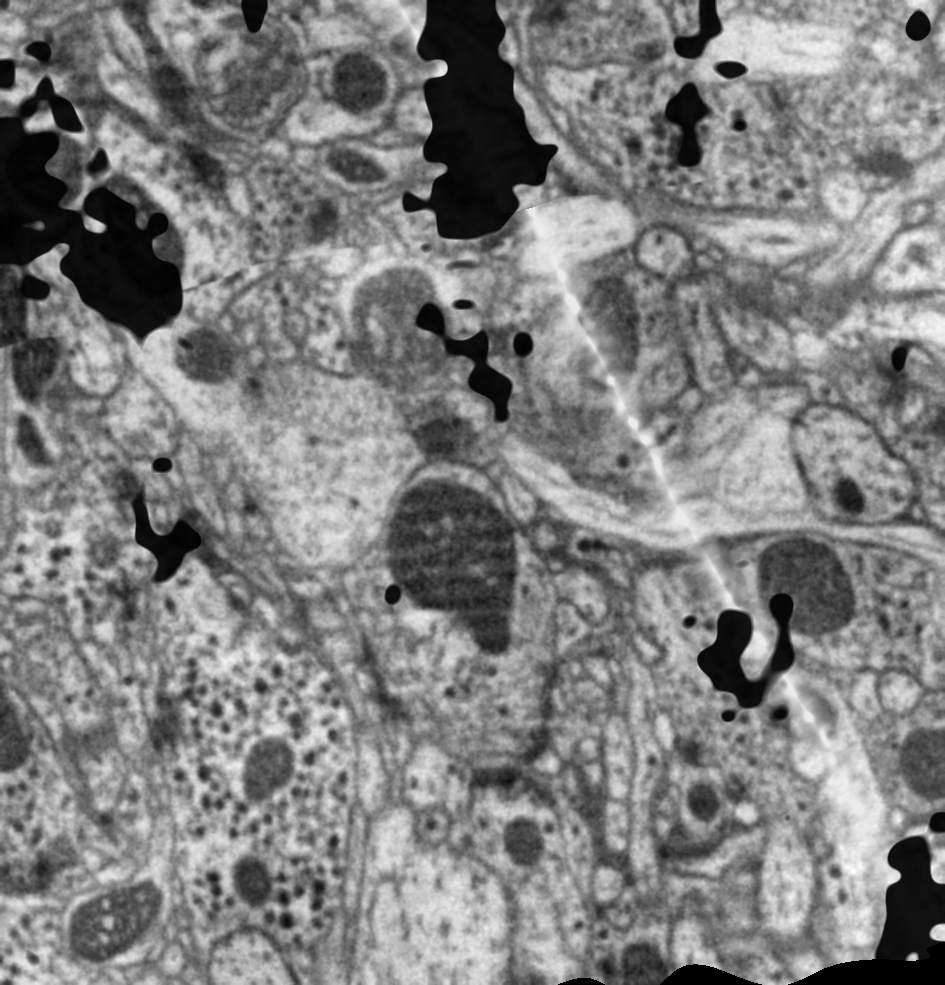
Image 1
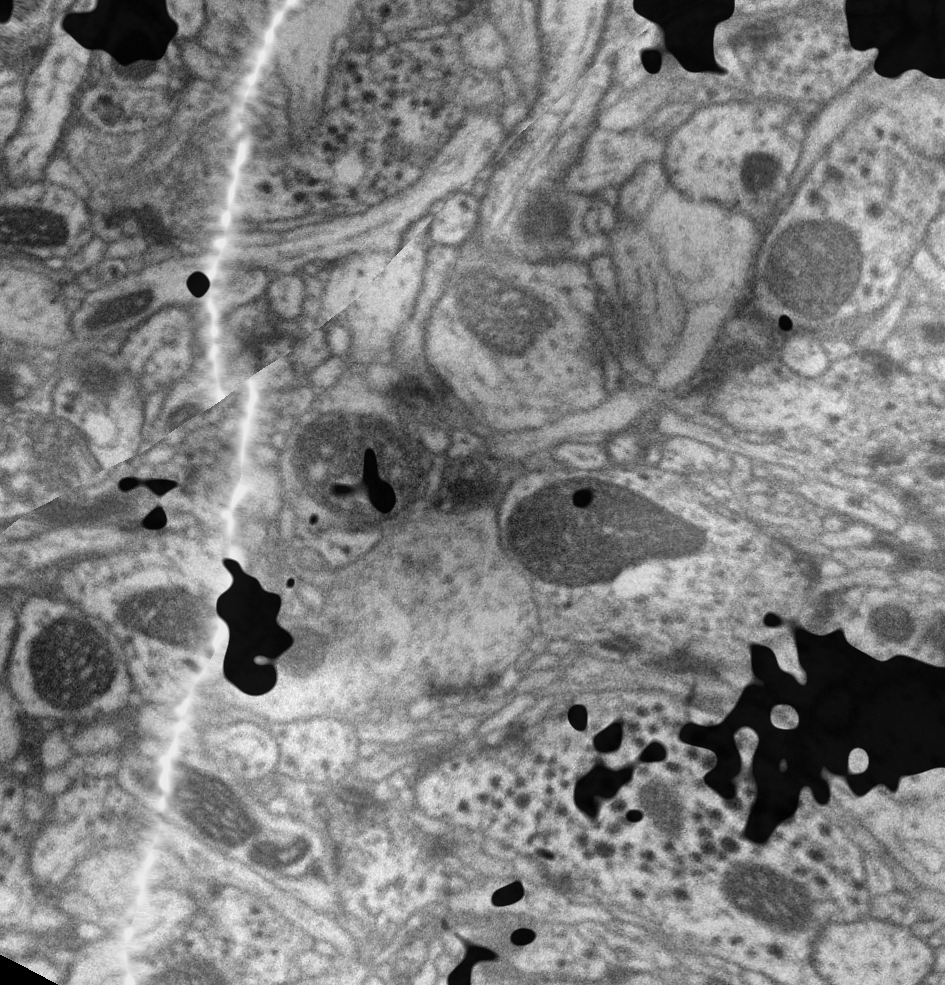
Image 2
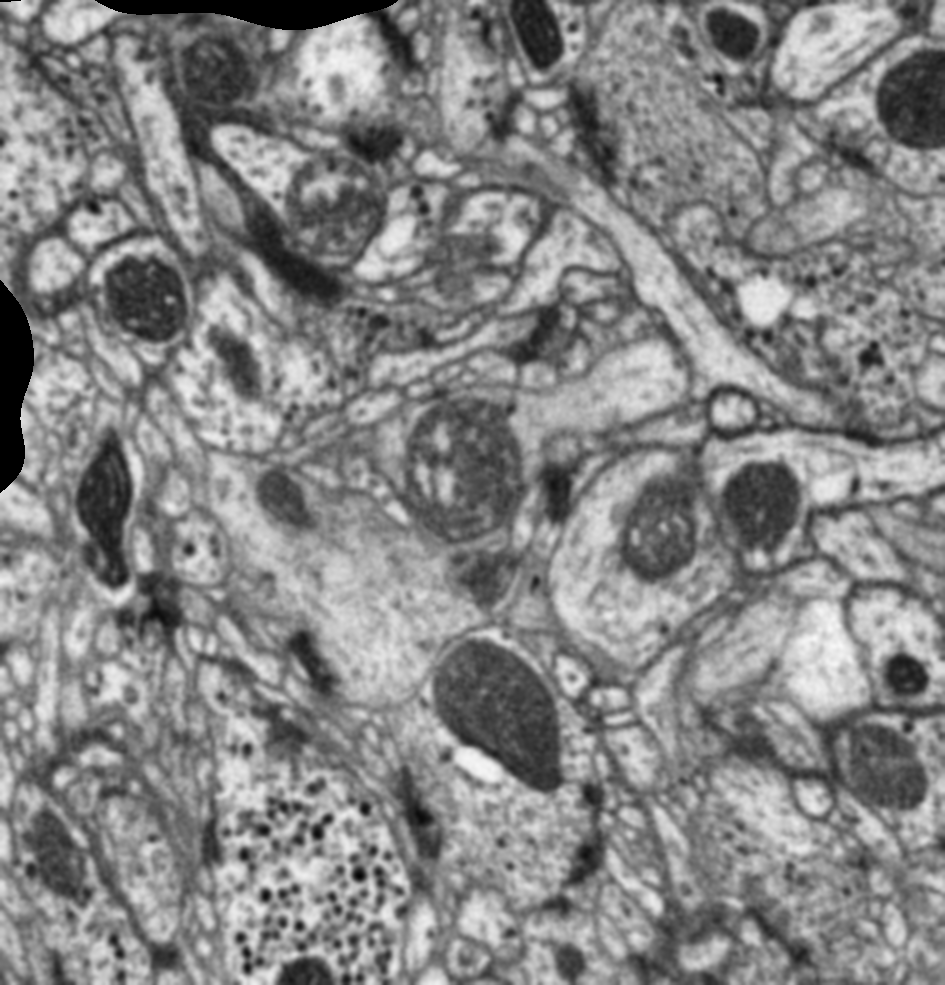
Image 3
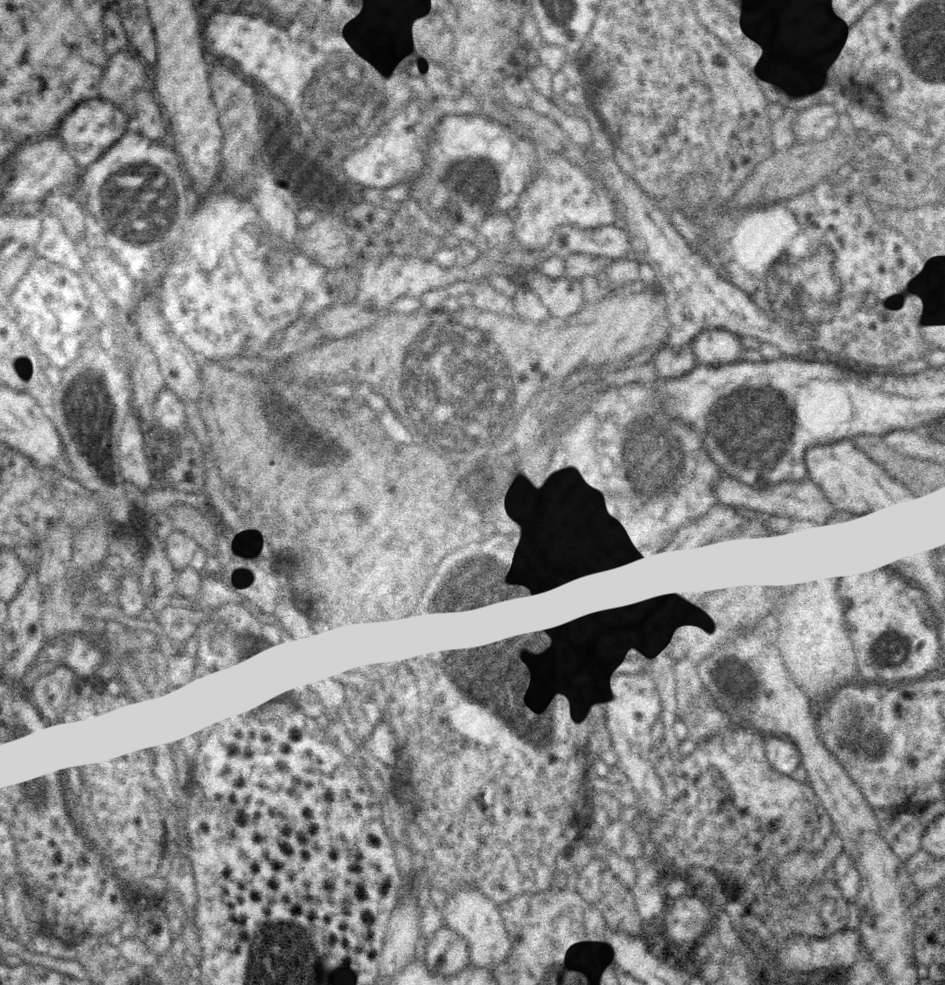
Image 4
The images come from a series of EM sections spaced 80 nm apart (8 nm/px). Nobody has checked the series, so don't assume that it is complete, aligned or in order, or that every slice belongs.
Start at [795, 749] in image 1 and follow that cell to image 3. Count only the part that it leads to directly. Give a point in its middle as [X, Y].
[894, 925]

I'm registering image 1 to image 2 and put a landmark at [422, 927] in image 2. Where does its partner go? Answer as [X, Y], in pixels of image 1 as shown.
[45, 617]

